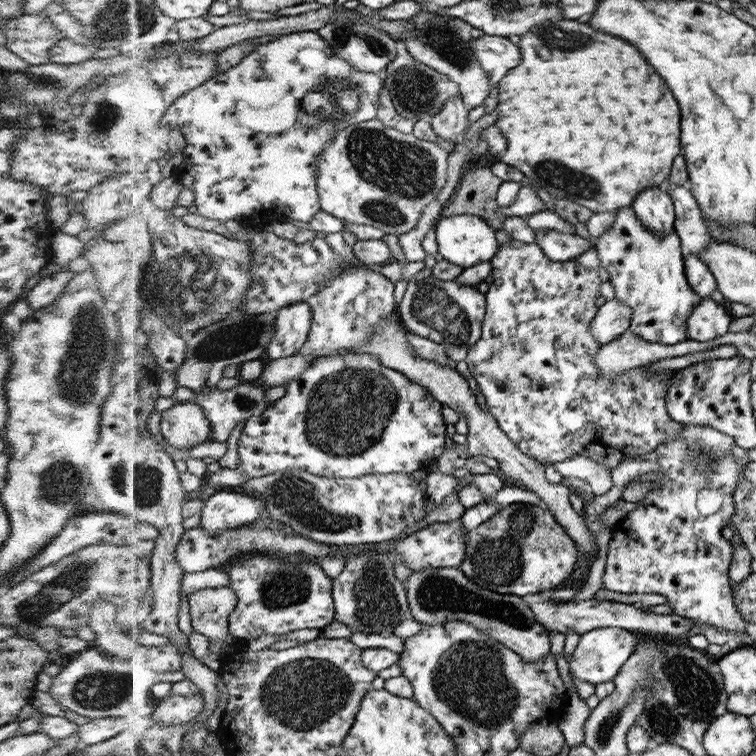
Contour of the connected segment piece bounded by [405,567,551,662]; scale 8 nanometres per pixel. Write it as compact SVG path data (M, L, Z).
M458 567L423 568L413 572L405 582L411 616L424 624L448 621L472 623L477 629L514 650L524 662L538 662L550 653L549 631L540 624L525 598L498 594L478 586Z

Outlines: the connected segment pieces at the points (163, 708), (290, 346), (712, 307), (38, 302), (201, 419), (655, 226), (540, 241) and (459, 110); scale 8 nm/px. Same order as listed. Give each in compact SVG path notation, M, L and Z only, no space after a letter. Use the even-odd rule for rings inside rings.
M202 694L194 696L171 695L159 701L157 711L152 717L165 726L178 726L192 722L196 716L206 710L207 702Z
M306 301L279 311L276 336L267 352L272 360L296 355L308 342L315 313Z
M706 297L695 306L695 310L689 316L689 339L698 342L719 340L728 332L733 318L726 305L718 304L711 297Z
M54 271L50 275L44 275L24 296L29 302L30 308L38 310L52 304L68 286L74 276L70 271Z
M178 403L162 413L160 432L172 446L181 450L194 449L209 443L213 425L200 404Z
M660 186L643 190L631 205L639 221L652 232L666 236L673 231L676 212L671 196Z
M534 230L535 243L541 246L543 253L554 262L564 262L578 258L593 246L590 239L579 235L564 234L557 230Z
M460 96L451 98L444 104L438 115L431 119L431 127L439 138L460 144L469 128L469 110Z

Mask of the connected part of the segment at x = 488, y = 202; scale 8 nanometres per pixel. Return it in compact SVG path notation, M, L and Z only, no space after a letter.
M489 167L476 169L461 176L458 188L442 208L442 217L457 214L478 215L499 231L503 220L501 208L496 202L498 187L504 182Z

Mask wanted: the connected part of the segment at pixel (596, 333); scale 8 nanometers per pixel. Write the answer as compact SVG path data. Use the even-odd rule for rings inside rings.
M618 299L606 301L592 319L590 332L596 342L608 344L616 340L631 325L632 309Z

